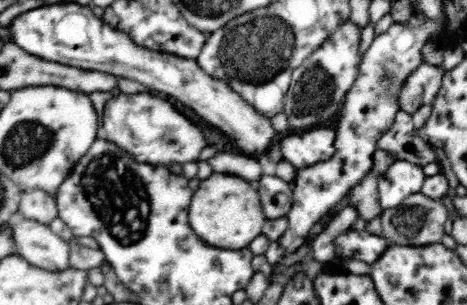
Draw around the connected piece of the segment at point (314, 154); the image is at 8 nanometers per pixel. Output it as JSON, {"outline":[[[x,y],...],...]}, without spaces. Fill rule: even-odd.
{"outline":[[[317,126],[299,134],[289,130],[279,135],[274,144],[279,145],[283,158],[297,169],[301,169],[333,157],[333,141],[334,128]]]}

